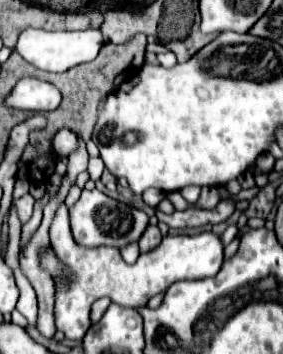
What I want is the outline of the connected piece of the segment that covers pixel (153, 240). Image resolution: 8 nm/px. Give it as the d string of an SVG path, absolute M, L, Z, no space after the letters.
M147 226L147 230L143 232L143 238L139 238L139 248L141 248L141 252L147 252L147 250L153 250L155 246L159 246L159 242L161 242L161 232L159 232L159 228L157 226Z

